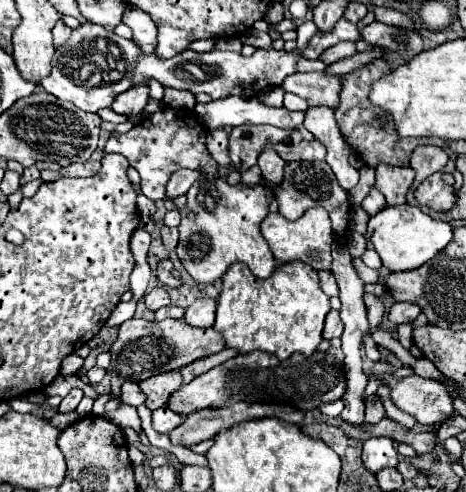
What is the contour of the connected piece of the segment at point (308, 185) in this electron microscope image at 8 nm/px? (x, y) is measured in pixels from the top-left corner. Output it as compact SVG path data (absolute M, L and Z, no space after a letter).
M287 162L285 164L285 176L283 182L273 188L275 200L279 204L279 214L287 220L297 220L303 216L309 208L321 206L329 212L333 232L339 240L345 240L349 234L349 216L351 216L351 202L349 192L341 188L335 174L331 172L331 166L327 162Z

